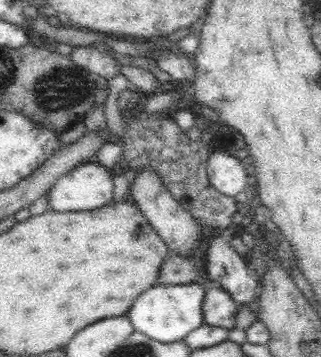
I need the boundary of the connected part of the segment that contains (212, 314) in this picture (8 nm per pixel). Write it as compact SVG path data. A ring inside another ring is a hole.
M216 285L207 286L202 303L203 323L230 330L235 327L235 315L239 306L226 290Z

